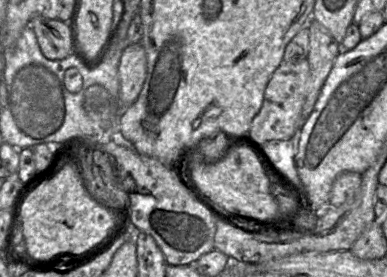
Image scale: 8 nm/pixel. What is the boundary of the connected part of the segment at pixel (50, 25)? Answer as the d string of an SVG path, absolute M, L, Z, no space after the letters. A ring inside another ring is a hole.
M35 16L28 26L34 30L41 52L47 59L62 60L71 55L69 28L66 22Z

